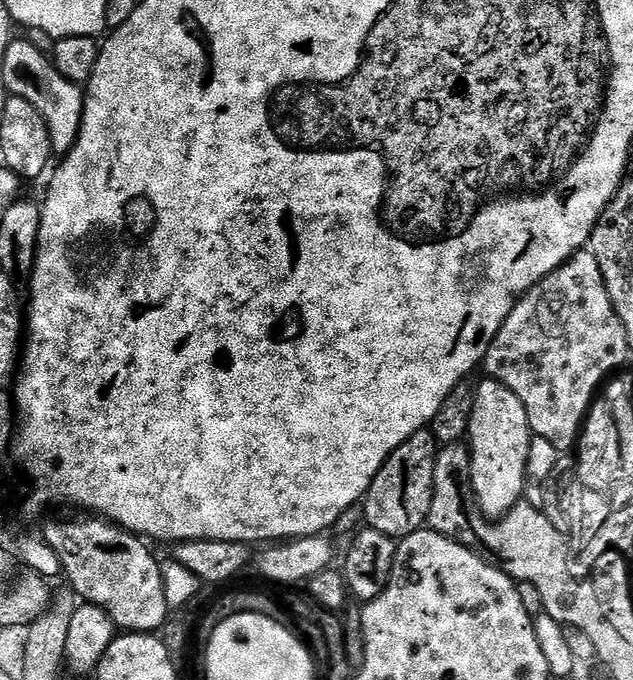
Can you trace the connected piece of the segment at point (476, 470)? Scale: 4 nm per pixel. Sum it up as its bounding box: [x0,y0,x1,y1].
[466,378,533,518]

